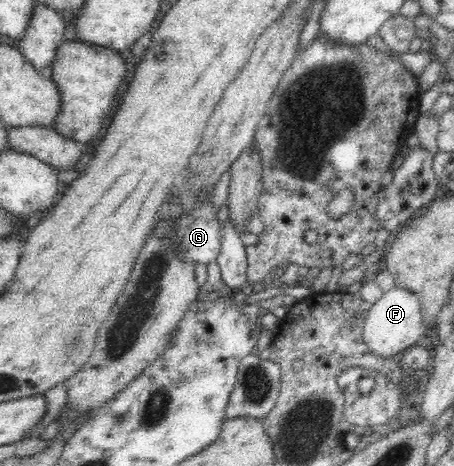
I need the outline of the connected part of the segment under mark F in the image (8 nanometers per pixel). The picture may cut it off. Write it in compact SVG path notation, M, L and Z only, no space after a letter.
M395 285L383 292L382 297L373 304L364 323L363 339L369 349L381 357L398 360L401 353L415 345L425 331L420 302L413 292Z

